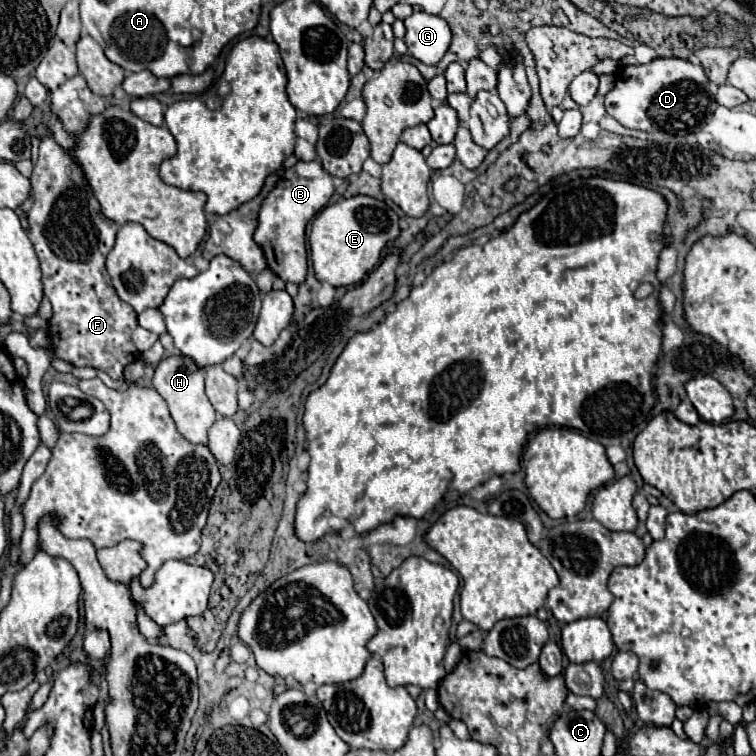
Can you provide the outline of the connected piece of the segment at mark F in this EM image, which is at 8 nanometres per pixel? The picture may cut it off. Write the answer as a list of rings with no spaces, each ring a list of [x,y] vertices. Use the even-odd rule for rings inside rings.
[[[51,132],[41,140],[31,186],[33,208],[29,212],[29,240],[39,258],[45,296],[53,306],[53,316],[49,320],[51,348],[33,348],[29,337],[20,332],[11,332],[3,340],[3,348],[11,358],[23,358],[27,362],[29,374],[23,380],[27,404],[41,416],[47,408],[45,402],[39,402],[41,378],[53,358],[73,366],[103,370],[117,380],[123,376],[123,368],[139,358],[139,350],[131,340],[137,328],[137,312],[115,294],[105,268],[105,256],[115,244],[119,226],[101,214],[83,168],[55,142]]]

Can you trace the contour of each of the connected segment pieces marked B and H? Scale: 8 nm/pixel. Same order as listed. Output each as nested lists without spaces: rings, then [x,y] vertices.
[[[297,162],[293,168],[287,168],[277,182],[277,186],[269,192],[269,196],[263,200],[261,212],[259,212],[259,226],[255,230],[255,242],[263,248],[267,266],[285,282],[295,282],[301,284],[307,276],[307,246],[305,246],[305,226],[307,222],[323,208],[327,206],[331,194],[333,194],[333,178],[323,170],[321,162]]]
[[[181,354],[169,356],[157,364],[151,384],[165,398],[169,412],[177,424],[177,430],[193,444],[207,444],[207,430],[215,422],[217,414],[205,394],[203,370],[199,366],[195,366],[195,362],[191,362],[191,358],[187,358],[187,356],[181,356]]]

